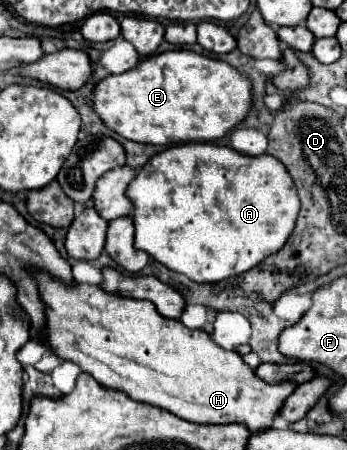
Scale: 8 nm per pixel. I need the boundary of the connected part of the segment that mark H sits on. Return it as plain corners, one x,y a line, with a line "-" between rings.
32,270
38,280
42,300
46,302
46,340
44,344
62,360
74,362
82,372
92,374
100,384
122,390
130,398
146,404
160,406
172,414
198,422
198,424
230,424
238,422
250,430
262,430
276,418
282,400
286,400
296,384
280,382
266,384
254,376
254,372
244,364
242,356
234,350
224,350
218,346
210,334
204,330
190,330
180,320
162,318
150,302
134,302
134,298
122,298
104,292
100,286
74,284
64,286
46,272

